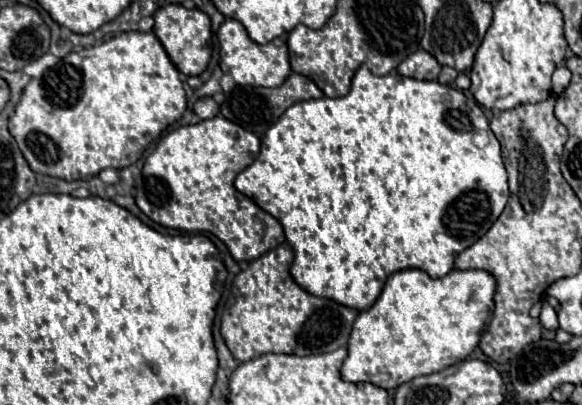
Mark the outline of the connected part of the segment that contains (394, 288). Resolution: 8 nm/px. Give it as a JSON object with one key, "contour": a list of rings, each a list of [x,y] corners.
{"contour":[[[405,269],[393,273],[373,307],[357,315],[349,335],[341,377],[349,383],[373,383],[381,389],[397,389],[415,377],[431,375],[443,371],[449,365],[455,365],[457,361],[463,361],[477,347],[479,337],[485,331],[489,309],[493,309],[493,293],[495,279],[481,269],[453,269],[441,279],[431,279],[421,269]]]}

